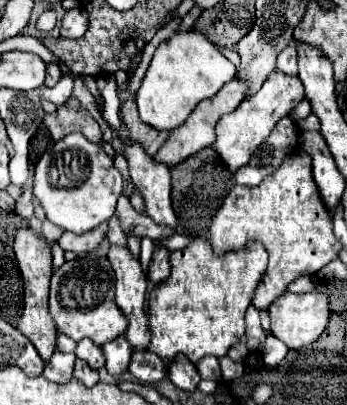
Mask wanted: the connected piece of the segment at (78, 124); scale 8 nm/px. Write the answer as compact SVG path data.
M70 98L54 114L44 114L44 126L50 130L56 142L68 136L70 132L80 132L94 144L102 140L102 130L98 122L80 106L76 98Z

